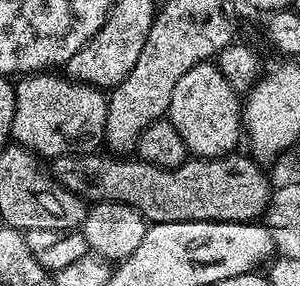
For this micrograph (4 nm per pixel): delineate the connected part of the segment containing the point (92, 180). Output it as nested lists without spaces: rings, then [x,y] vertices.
[[[86,153],[56,155],[49,160],[48,170],[54,180],[64,189],[91,204],[120,202],[134,207],[143,219],[150,223],[183,223],[184,221],[216,221],[217,223],[249,223],[257,220],[270,201],[272,183],[257,167],[253,158],[245,159],[239,153],[221,155],[218,159],[187,158],[176,169],[164,169],[145,163],[137,157],[111,157],[109,154]]]

